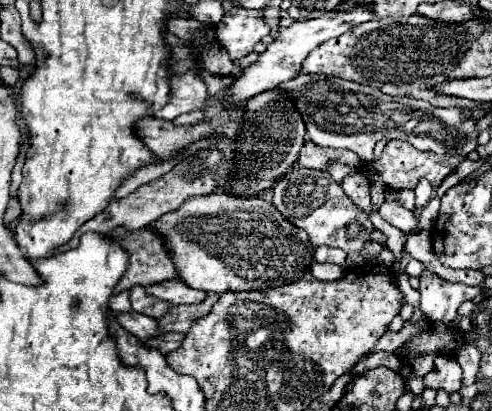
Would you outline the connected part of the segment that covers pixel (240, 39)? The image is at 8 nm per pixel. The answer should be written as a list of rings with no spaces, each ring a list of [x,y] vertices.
[[[232,8],[224,12],[222,20],[214,26],[216,38],[222,48],[226,48],[230,58],[240,60],[250,54],[252,48],[270,34],[270,28],[264,22],[262,10]]]

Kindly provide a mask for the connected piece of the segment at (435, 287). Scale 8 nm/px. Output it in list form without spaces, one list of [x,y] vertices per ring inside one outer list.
[[[424,270],[420,276],[420,310],[432,322],[450,324],[458,318],[458,308],[462,302],[472,300],[472,286],[452,284],[436,274]]]

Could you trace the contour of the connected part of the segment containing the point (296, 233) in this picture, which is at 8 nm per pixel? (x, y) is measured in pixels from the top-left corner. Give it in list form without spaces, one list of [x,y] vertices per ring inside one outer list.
[[[224,192],[194,196],[148,228],[154,228],[170,248],[178,278],[190,288],[214,294],[296,282],[310,270],[314,260],[314,246],[308,242],[308,234],[292,226],[260,196],[236,198],[224,196]]]

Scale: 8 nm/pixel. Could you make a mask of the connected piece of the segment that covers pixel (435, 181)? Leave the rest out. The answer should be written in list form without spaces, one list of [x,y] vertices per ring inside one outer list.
[[[392,140],[392,142],[388,142],[388,146],[380,154],[380,158],[374,162],[372,170],[382,176],[382,182],[390,190],[404,190],[404,188],[414,190],[422,178],[426,178],[432,184],[432,188],[438,188],[442,184],[442,180],[458,168],[458,164],[462,160],[464,158],[460,158],[460,156],[440,156],[434,152],[420,152],[412,144]]]

